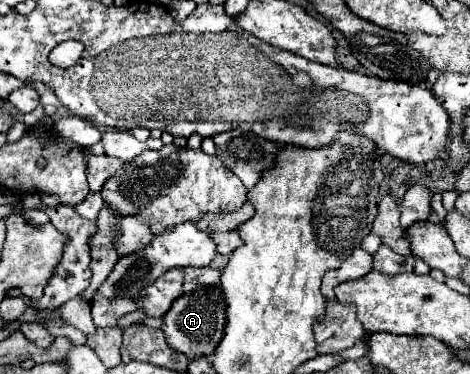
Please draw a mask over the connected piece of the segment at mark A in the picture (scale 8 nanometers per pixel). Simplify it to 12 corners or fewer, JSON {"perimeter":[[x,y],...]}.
{"perimeter":[[221,288],[195,290],[163,316],[167,344],[193,358],[223,334]]}

